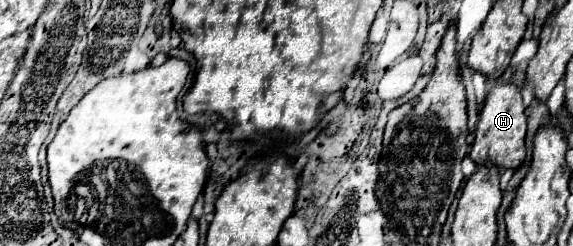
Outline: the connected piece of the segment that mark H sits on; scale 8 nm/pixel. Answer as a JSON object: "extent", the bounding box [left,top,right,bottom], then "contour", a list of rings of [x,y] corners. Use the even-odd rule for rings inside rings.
{"extent":[469,78,527,168],"contour":[[[487,78],[485,86],[487,96],[479,112],[479,124],[475,130],[475,142],[471,146],[469,158],[473,162],[517,168],[525,158],[525,132],[527,132],[527,116],[521,100],[521,90],[513,82],[505,82],[501,78]]]}

